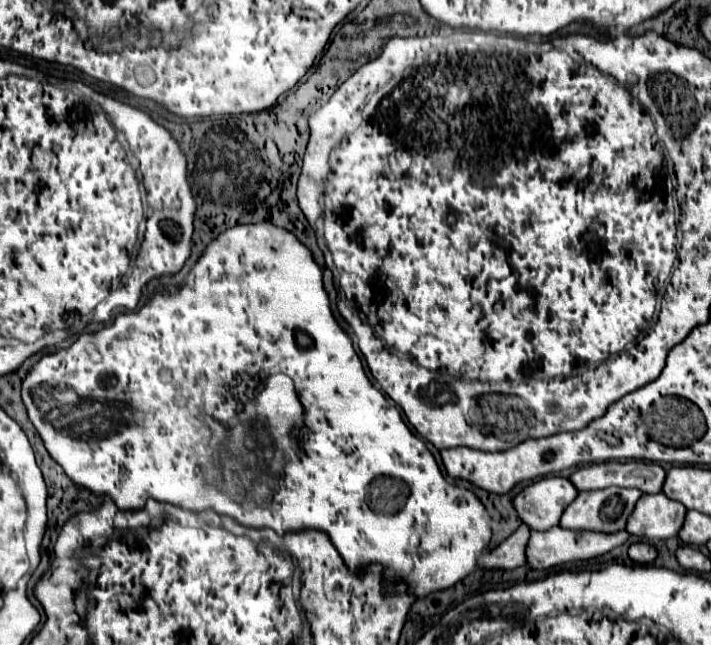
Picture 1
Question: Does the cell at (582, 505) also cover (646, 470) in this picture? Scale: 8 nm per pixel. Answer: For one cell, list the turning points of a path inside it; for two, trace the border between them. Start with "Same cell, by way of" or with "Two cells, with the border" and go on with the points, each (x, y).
Two cells, with the border (579, 492), (602, 490), (606, 489), (606, 487), (614, 486), (626, 489), (639, 489), (643, 494)

